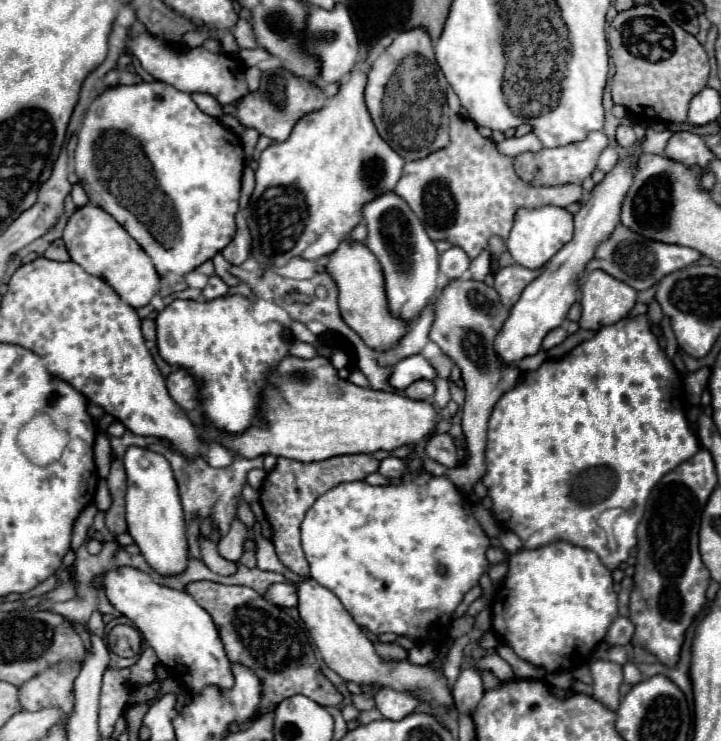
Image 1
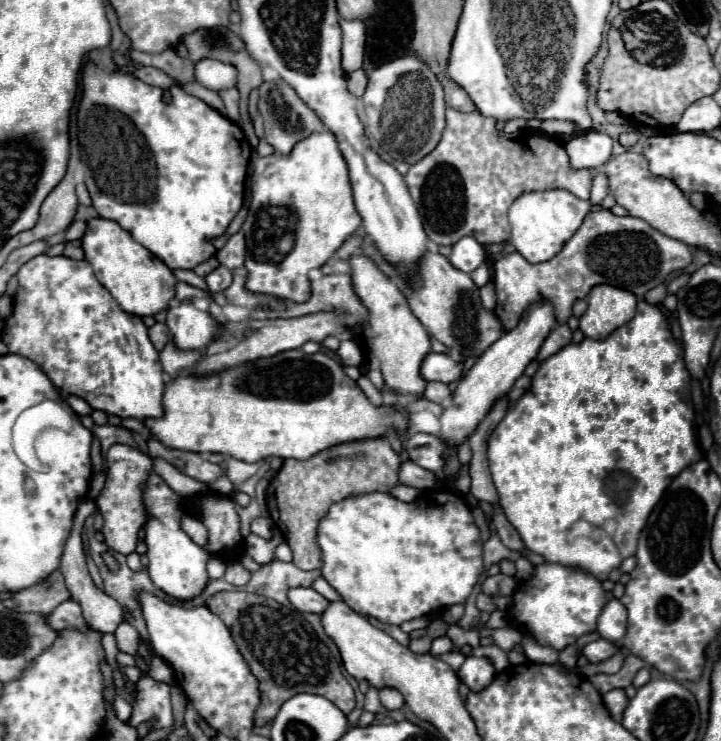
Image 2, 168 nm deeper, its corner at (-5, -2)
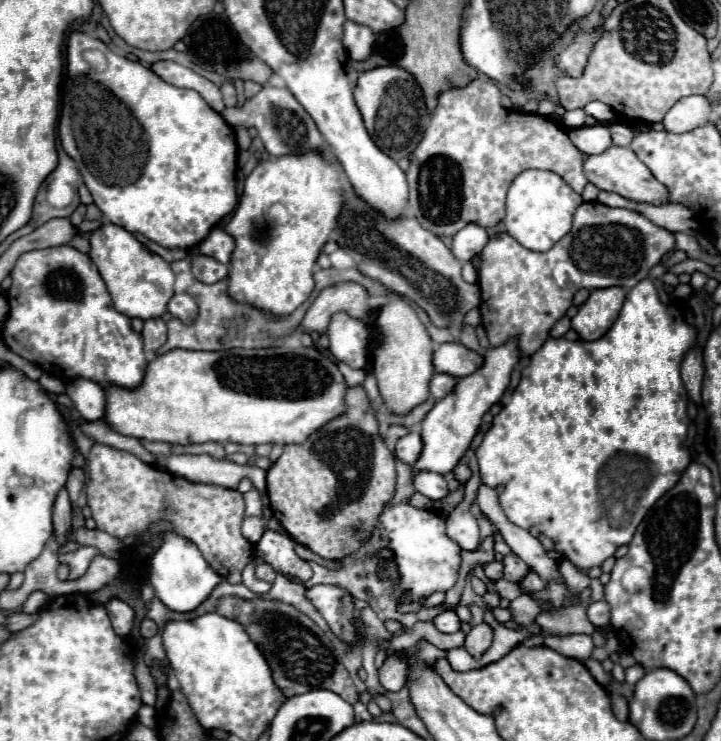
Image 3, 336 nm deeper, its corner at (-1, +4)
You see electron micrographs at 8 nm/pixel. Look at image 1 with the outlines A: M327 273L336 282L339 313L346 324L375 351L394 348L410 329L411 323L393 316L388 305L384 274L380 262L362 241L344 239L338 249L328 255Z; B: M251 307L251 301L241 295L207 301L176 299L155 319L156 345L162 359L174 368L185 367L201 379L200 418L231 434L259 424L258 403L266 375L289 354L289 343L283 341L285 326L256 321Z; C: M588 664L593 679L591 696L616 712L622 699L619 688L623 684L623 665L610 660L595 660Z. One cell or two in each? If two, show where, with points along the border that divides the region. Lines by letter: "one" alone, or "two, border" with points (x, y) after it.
A: one
B: one
C: one

